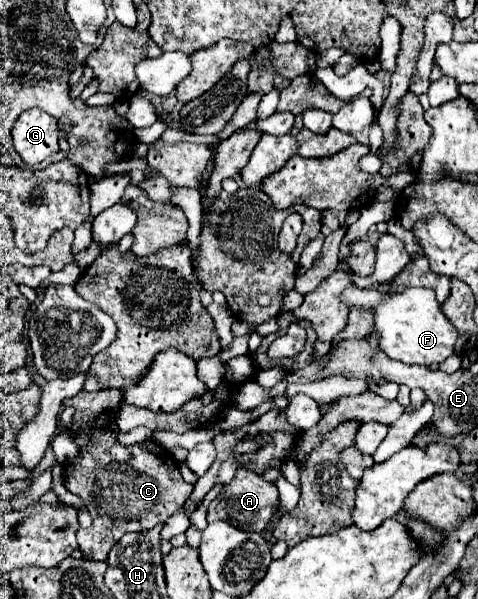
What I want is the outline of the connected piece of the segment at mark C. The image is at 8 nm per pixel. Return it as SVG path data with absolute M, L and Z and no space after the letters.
M110 429L108 433L96 433L96 437L100 437L96 445L82 449L82 457L66 465L66 489L82 497L92 515L92 527L78 531L84 557L106 561L108 551L124 533L152 529L180 511L194 485L182 479L178 461L156 441L122 445L116 431Z

